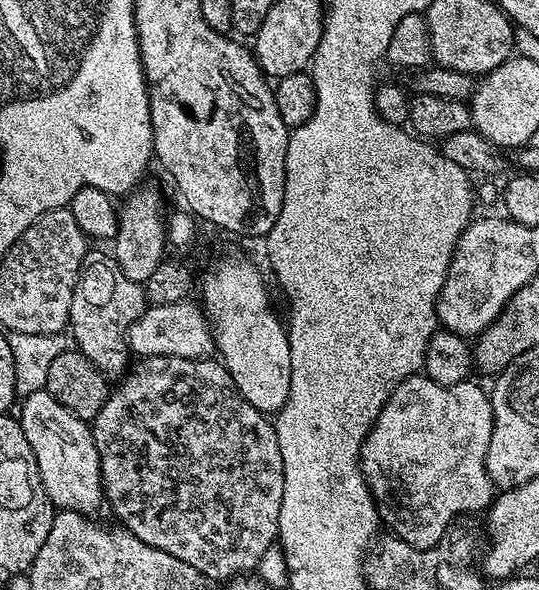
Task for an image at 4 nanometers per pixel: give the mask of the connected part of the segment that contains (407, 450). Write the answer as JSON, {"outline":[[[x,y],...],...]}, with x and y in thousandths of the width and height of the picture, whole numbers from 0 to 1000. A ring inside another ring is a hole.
{"outline":[[[774,636],[755,639],[724,669],[724,676],[709,690],[701,710],[690,719],[690,729],[679,737],[672,751],[668,766],[668,795],[675,802],[675,815],[683,822],[683,831],[698,844],[699,858],[705,863],[705,881],[714,892],[722,890],[725,902],[737,910],[744,910],[761,927],[770,931],[805,931],[818,922],[816,917],[837,898],[852,869],[891,869],[896,871],[911,856],[917,841],[917,824],[909,805],[902,798],[902,764],[909,758],[909,737],[913,736],[913,675],[904,664],[898,666],[870,642],[848,653],[814,653],[798,644],[792,636]]]}

